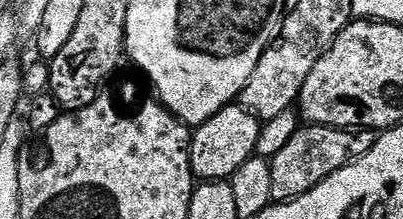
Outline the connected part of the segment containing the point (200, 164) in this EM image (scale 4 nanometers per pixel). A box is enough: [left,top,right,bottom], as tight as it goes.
[190,102,262,182]

